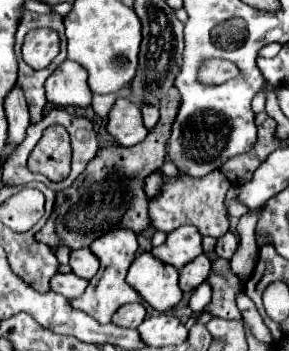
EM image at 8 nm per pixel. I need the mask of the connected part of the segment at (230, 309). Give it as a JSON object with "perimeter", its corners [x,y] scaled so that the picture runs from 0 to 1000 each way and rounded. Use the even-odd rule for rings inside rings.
{"perimeter":[[[782,769],[761,781],[734,775],[720,803],[734,809],[734,860],[713,872],[713,889],[782,912],[837,912],[817,872],[817,843],[837,826],[830,792],[803,769]]]}

